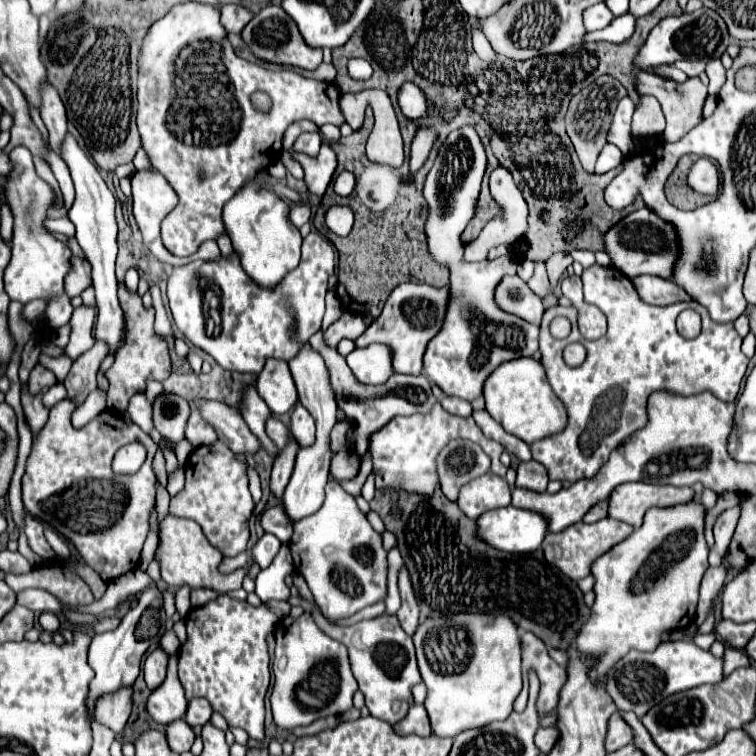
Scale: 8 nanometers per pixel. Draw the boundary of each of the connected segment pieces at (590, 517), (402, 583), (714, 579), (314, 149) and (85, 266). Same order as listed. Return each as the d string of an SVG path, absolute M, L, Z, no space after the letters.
M607 501L597 503L597 505L595 505L595 507L591 507L591 511L583 517L583 521L585 521L585 523L595 523L595 521L599 521L599 519L607 517L607 507L609 507L609 503L607 503Z
M405 565L399 569L399 591L401 591L401 609L397 617L401 621L403 631L407 635L413 635L415 627L419 625L419 603L417 603L417 597L409 579L409 571Z
M721 565L717 569L709 567L707 575L703 577L701 583L701 597L699 597L699 607L697 607L697 625L703 625L703 621L707 619L707 615L713 609L713 599L721 593L723 585L725 585L725 577L727 577L727 569Z
M303 133L297 137L297 141L293 143L293 149L299 153L305 153L309 157L315 157L319 153L321 147L321 137L319 133Z
M71 257L71 269L65 277L65 293L69 297L75 297L89 285L91 285L91 267L89 267L89 263L81 257Z

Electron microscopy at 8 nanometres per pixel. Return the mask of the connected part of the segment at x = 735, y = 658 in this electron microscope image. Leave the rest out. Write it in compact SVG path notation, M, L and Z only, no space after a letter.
M727 647L727 651L725 651L723 659L725 659L725 665L723 665L725 677L727 677L729 673L733 673L735 669L739 669L739 667L749 667L749 665L751 665L749 657L747 657L743 651L733 649L733 647Z

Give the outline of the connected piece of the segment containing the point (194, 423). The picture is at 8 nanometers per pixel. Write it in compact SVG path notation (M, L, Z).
M191 411L189 421L187 421L187 429L185 429L185 439L193 445L193 447L201 447L201 445L211 445L217 441L217 435L213 431L211 425L203 423L199 411Z

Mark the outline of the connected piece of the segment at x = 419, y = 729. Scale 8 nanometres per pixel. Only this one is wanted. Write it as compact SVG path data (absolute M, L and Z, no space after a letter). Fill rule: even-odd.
M413 705L411 711L407 713L407 717L403 721L399 721L395 727L395 733L399 735L409 735L409 733L415 733L419 737L429 737L433 731L431 731L431 725L429 725L429 717L427 717L427 711L423 705Z

